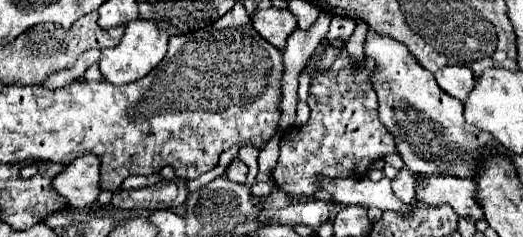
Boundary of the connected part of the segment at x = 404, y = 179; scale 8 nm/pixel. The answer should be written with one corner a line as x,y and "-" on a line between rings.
404,166
396,180
392,180
392,190
396,194
396,198
400,198
404,204
412,204
414,200
414,176
410,174
410,170

